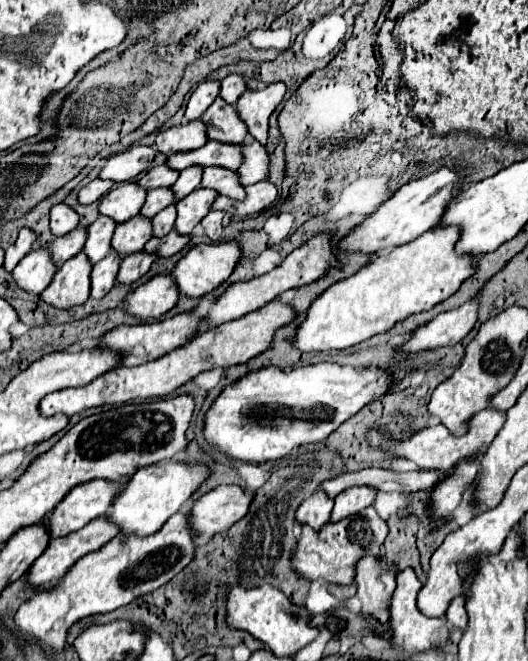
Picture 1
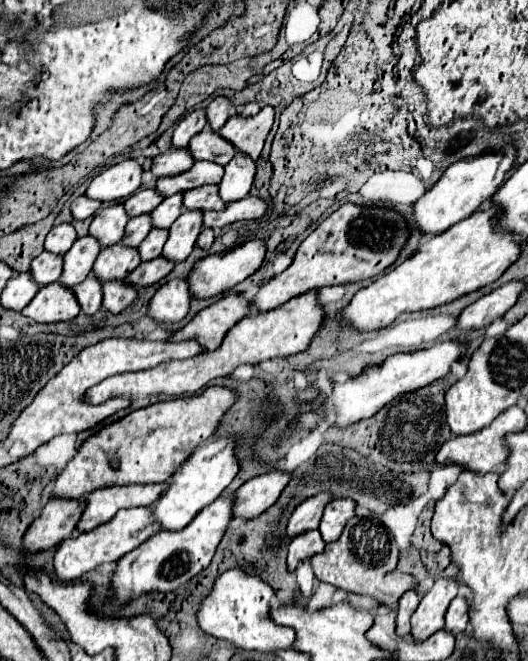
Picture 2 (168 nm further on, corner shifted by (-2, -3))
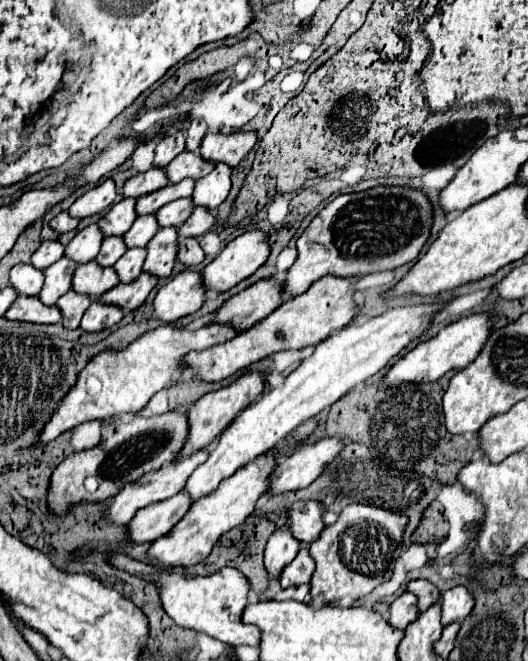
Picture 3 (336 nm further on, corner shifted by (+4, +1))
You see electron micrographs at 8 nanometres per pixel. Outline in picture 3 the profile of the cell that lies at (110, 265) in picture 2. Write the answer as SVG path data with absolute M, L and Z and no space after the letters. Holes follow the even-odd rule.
M94 261L76 267L74 277L72 277L72 289L76 293L88 295L92 299L110 291L114 285L118 285L118 275L114 273L114 269L112 267L100 267Z

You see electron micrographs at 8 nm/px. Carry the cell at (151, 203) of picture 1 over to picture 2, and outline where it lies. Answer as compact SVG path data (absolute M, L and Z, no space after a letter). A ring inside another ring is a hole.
M142 213L140 217L134 217L134 219L128 221L122 243L128 245L128 247L138 247L142 243L142 239L148 235L150 229L152 229L152 215Z

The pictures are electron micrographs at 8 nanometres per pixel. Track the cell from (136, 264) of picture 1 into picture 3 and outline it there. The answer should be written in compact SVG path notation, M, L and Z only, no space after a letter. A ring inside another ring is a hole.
M92 301L92 305L86 309L80 321L80 329L86 333L96 333L116 325L122 319L122 315L122 309L118 309L116 305L102 305L98 301Z

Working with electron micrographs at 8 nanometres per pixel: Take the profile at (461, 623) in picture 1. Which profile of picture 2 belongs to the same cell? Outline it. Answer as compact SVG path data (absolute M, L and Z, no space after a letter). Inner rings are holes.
M456 597L446 611L446 631L460 633L468 625L468 605L464 597Z

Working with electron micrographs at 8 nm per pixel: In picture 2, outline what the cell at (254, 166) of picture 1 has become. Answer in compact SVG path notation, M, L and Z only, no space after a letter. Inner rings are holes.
M236 153L224 169L226 169L226 173L220 181L220 197L226 203L244 199L252 187L254 175L256 175L254 161L244 157L244 153Z

